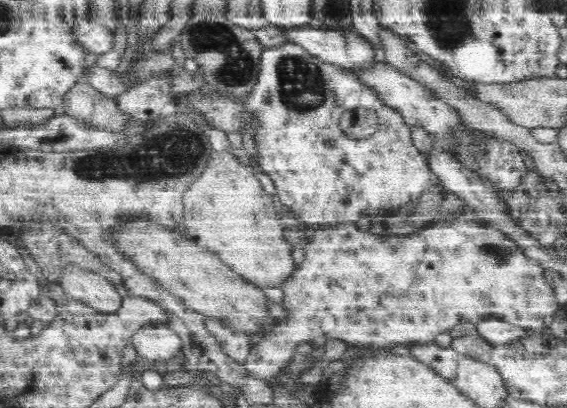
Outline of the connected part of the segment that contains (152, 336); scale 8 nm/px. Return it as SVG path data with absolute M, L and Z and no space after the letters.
M167 324L142 327L132 338L139 358L149 361L171 361L183 354L182 340Z

